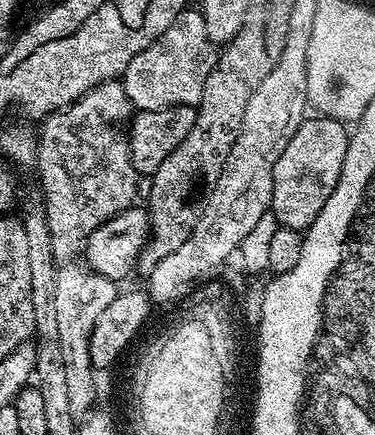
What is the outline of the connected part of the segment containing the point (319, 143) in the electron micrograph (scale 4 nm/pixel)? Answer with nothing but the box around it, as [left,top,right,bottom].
[270,116,349,231]

